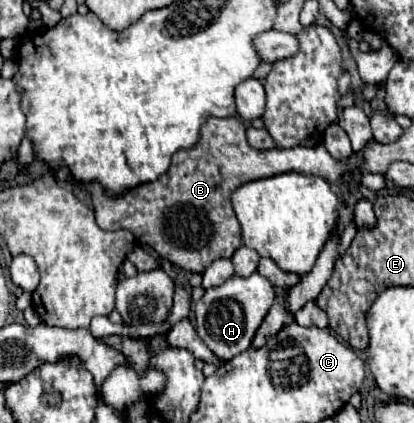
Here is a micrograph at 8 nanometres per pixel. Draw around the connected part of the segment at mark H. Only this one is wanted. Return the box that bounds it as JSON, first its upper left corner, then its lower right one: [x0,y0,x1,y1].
[195,274,275,360]

